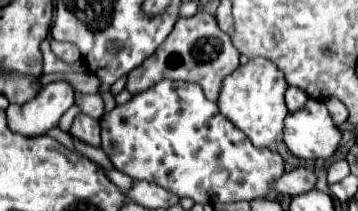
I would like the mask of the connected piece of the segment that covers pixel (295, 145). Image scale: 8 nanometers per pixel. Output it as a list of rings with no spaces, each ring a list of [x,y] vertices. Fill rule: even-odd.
[[[310,98],[304,104],[304,108],[290,112],[284,120],[284,144],[298,158],[330,158],[336,152],[340,140],[342,140],[342,132],[334,124],[324,100]]]

